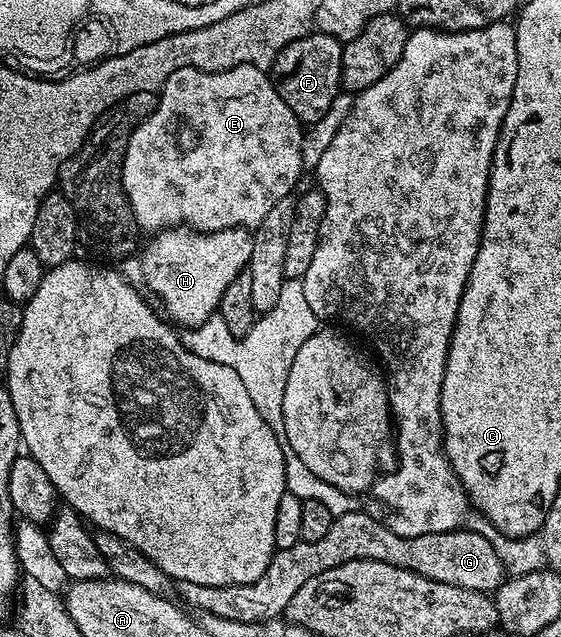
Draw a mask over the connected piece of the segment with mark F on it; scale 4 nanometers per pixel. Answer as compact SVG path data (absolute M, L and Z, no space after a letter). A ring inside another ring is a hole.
M319 31L307 33L302 39L282 47L282 51L274 59L270 76L278 95L282 95L282 103L294 111L294 115L305 126L314 124L334 103L334 99L342 91L340 76L342 75L343 44L330 35Z

